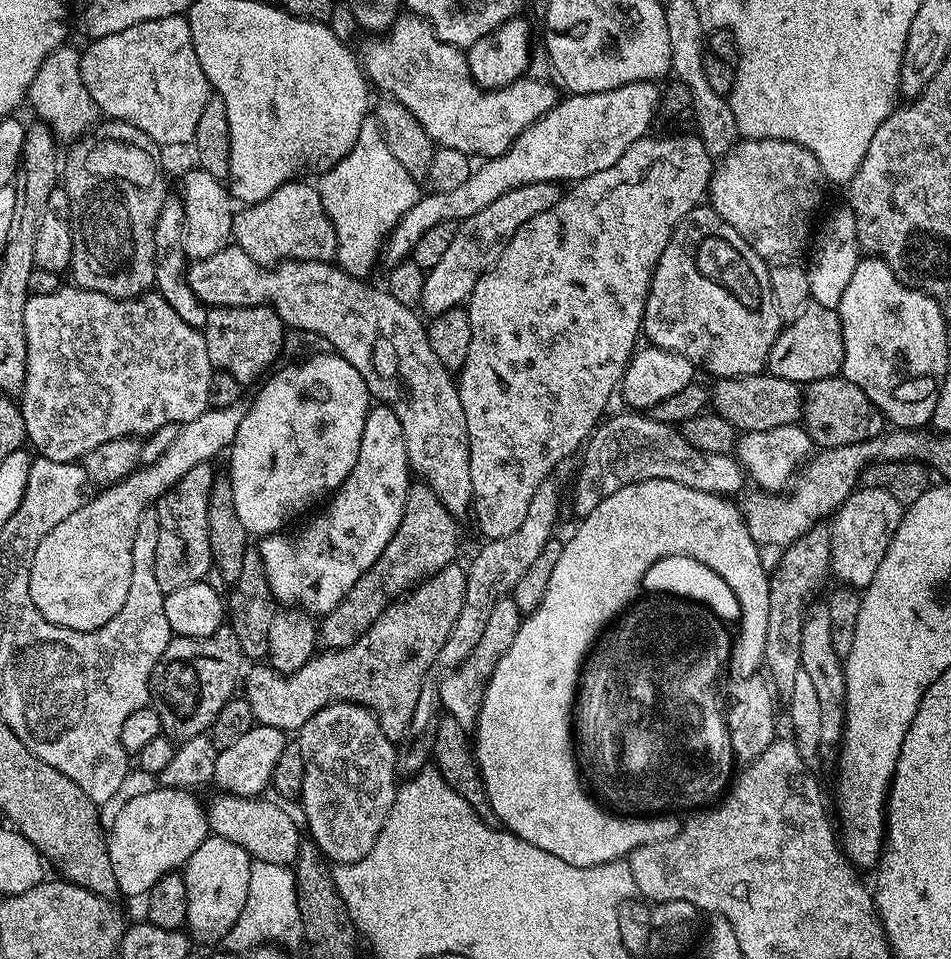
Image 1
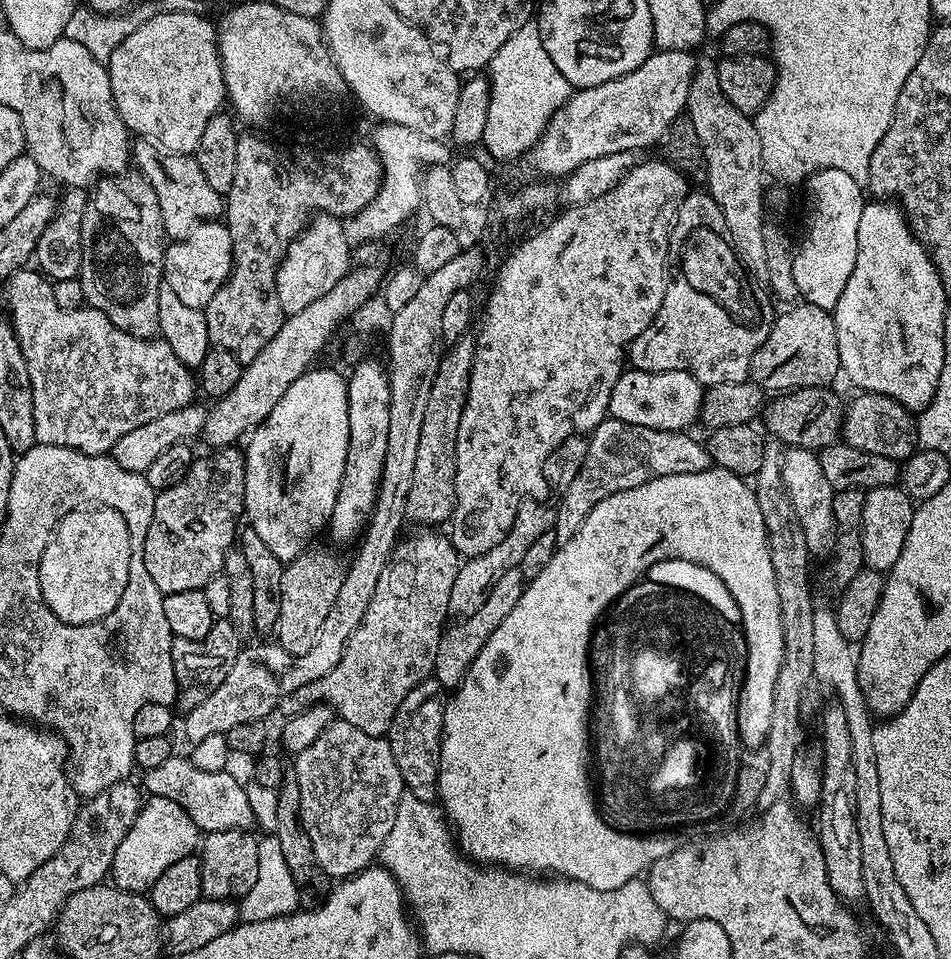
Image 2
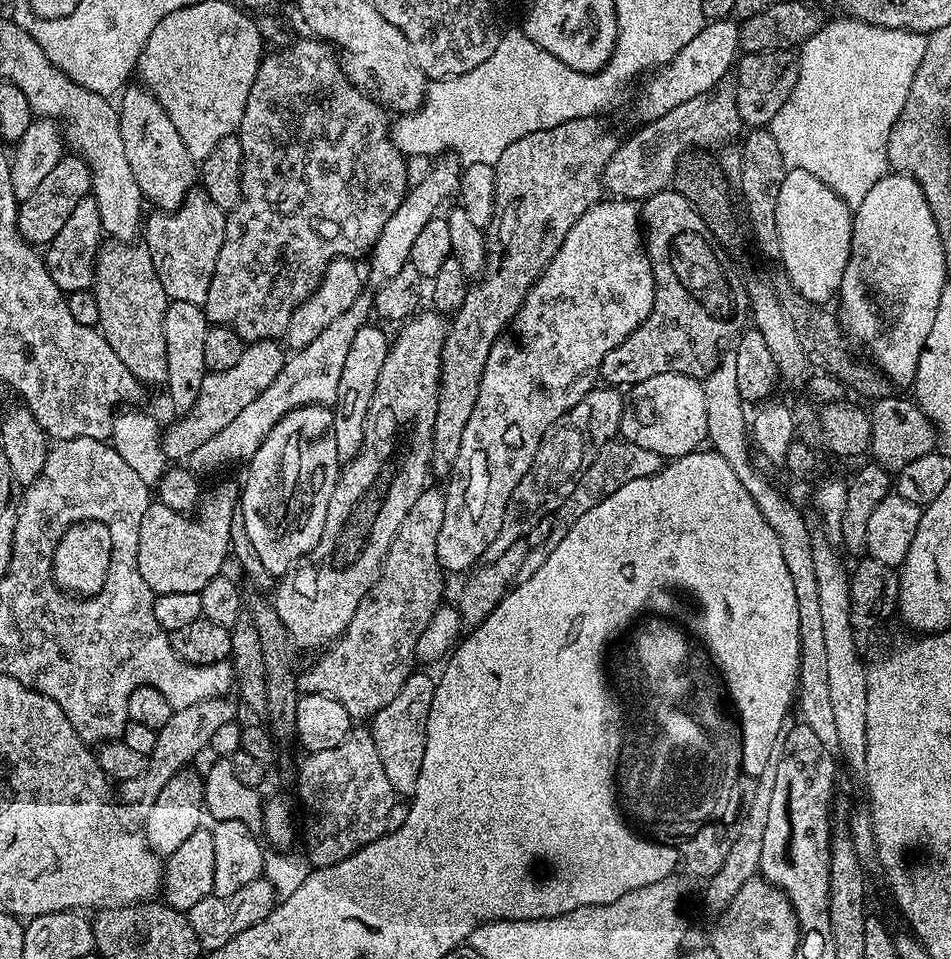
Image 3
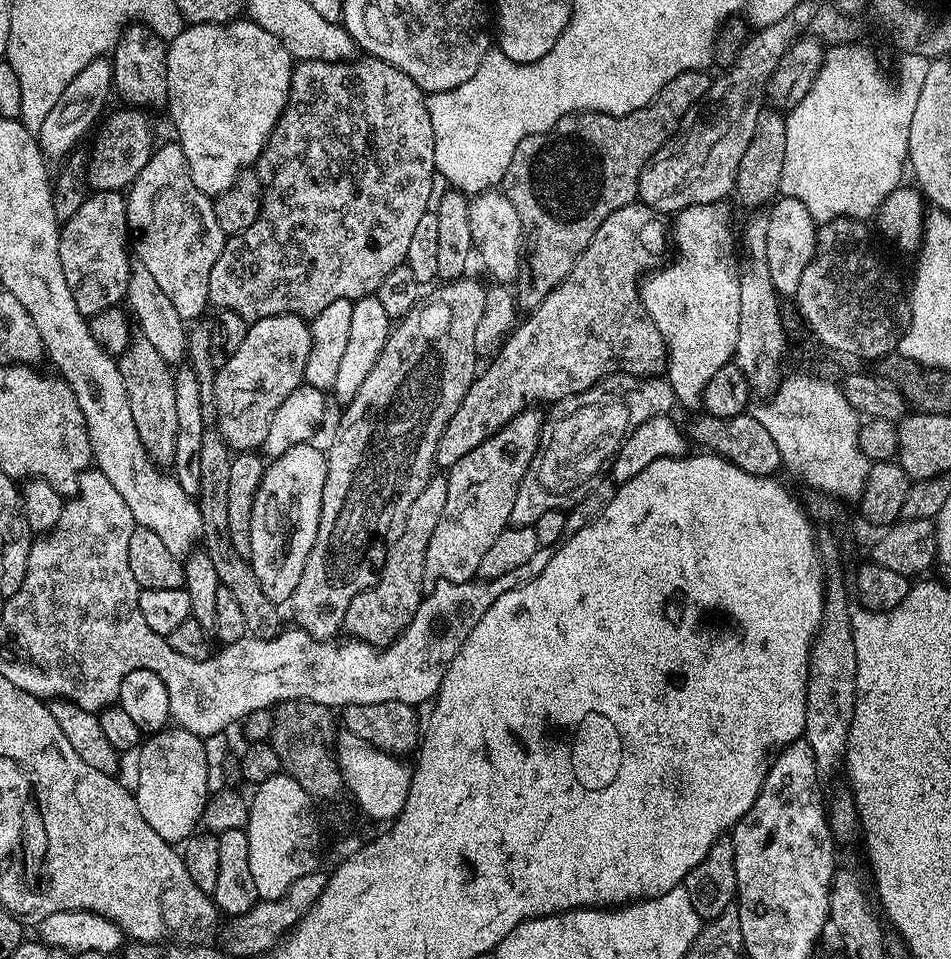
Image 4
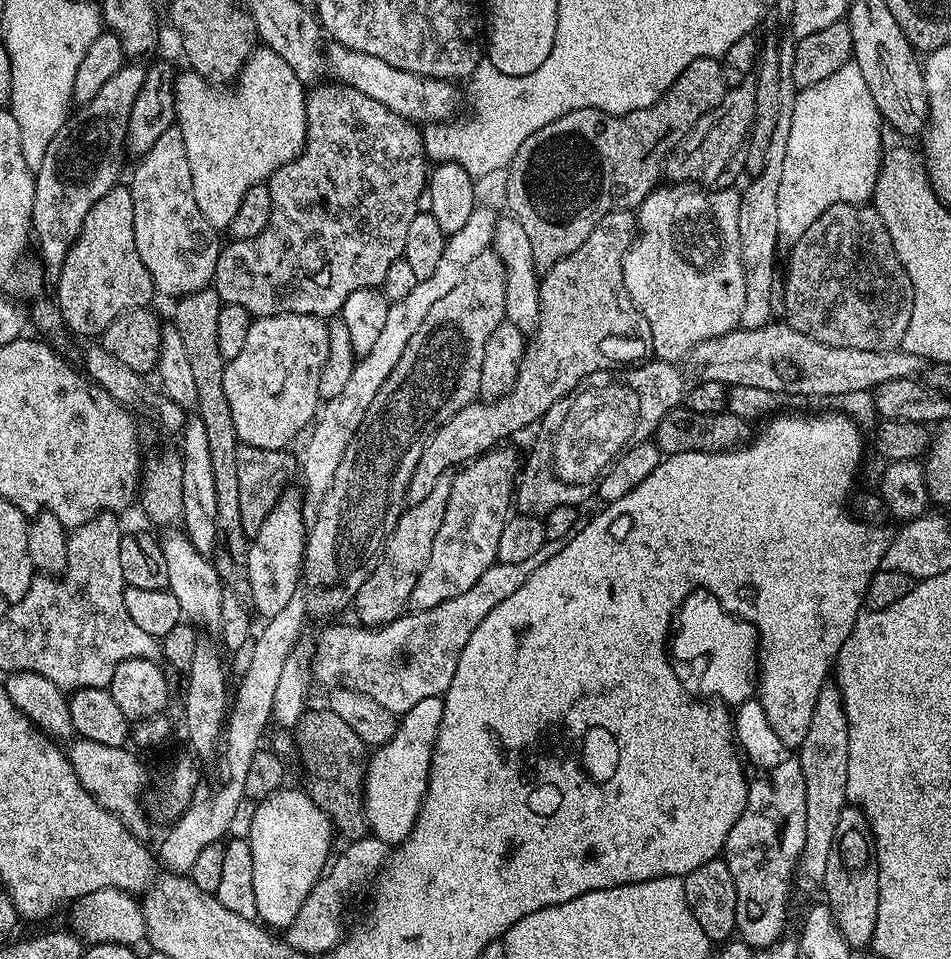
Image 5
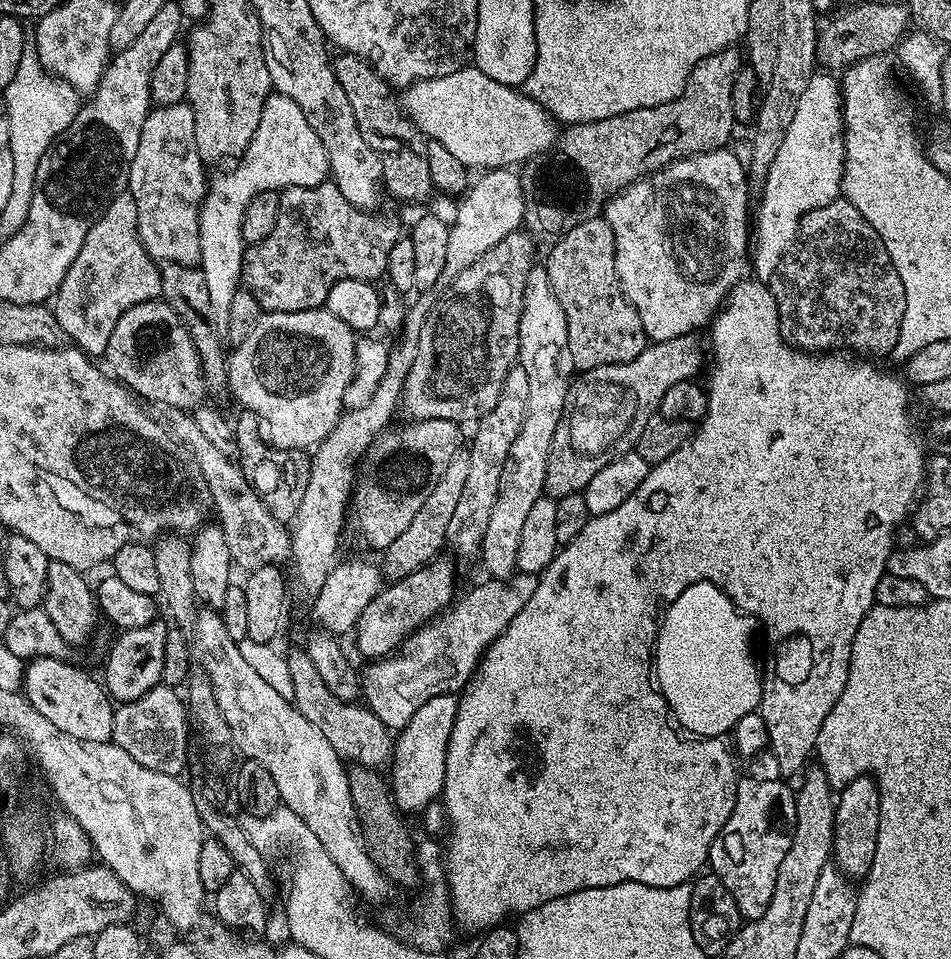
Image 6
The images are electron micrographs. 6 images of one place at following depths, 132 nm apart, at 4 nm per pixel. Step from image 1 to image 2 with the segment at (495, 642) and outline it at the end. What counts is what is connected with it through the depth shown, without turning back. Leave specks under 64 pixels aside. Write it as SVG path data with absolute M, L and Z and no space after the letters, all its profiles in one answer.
M520 569L510 570L510 574L502 574L502 578L494 582L494 590L490 590L486 602L482 602L482 606L478 606L474 614L457 619L453 628L452 625L445 627L444 637L438 642L438 658L434 658L434 678L445 690L454 690L463 682L474 658L478 658L478 652L482 650L482 646L486 646L490 634L494 634L498 626L502 626L502 618L506 618L506 614L514 610L525 587L526 581Z

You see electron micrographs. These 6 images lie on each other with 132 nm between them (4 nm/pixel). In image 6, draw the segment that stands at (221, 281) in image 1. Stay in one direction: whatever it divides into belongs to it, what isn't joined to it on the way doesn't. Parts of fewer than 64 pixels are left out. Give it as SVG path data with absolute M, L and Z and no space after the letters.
M187 102L153 107L142 122L142 138L138 138L138 150L134 162L130 162L127 191L134 198L134 206L138 206L138 234L142 246L157 265L181 264L194 268L200 263L200 203L206 191L204 168L206 164L200 159L194 138L192 107Z

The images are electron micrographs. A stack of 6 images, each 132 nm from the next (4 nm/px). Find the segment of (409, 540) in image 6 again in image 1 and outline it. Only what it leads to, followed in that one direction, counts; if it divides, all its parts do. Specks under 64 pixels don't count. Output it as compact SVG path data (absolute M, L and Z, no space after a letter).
M447 564L438 574L421 580L403 598L393 600L362 638L345 648L321 651L302 670L281 674L267 663L253 663L252 669L243 673L242 696L254 710L256 723L296 734L327 704L361 704L375 714L382 734L399 745L411 729L422 678L426 678L430 662L442 650L442 642L446 642L446 634L450 634L450 626L454 626L466 598L468 574L458 565Z

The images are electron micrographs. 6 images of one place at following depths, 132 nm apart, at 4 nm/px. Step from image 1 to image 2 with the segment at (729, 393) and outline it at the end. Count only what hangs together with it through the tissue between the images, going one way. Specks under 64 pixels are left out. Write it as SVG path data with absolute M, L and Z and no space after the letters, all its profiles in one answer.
M795 388L793 392L776 394L762 409L763 431L769 437L777 436L788 448L805 448L819 453L820 449L841 439L840 427L844 425L845 401L827 388Z

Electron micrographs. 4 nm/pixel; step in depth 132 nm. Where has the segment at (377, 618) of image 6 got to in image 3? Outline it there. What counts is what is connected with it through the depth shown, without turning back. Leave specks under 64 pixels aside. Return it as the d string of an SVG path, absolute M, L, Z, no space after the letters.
M604 198L601 199L599 204L590 206L590 210L586 210L586 214L582 214L582 218L578 218L578 222L574 222L574 226L570 226L570 234L566 234L566 242L562 242L562 246L558 250L558 254L554 254L554 258L550 262L550 266L546 266L546 270L541 276L536 279L536 285L526 294L526 298L522 302L522 306L518 310L518 314L513 318L512 323L507 332L504 335L499 336L494 342L494 346L490 346L490 358L486 358L486 370L482 370L482 386L478 386L478 402L474 402L474 411L470 413L470 422L466 422L466 431L462 434L462 450L458 450L458 462L452 467L451 476L447 477L446 491L444 492L444 501L446 502L446 518L442 518L442 530L438 530L438 562L445 573L452 574L452 572L464 572L475 569L477 565L481 563L484 551L490 546L490 542L494 542L494 538L498 538L498 530L502 530L502 518L506 514L506 502L510 502L510 494L514 494L514 486L518 486L518 482L522 482L522 478L530 470L530 466L534 462L536 457L536 451L538 446L542 442L542 438L550 430L552 424L556 424L561 418L566 415L571 408L578 406L584 398L586 398L588 392L592 391L594 387L594 373L599 369L600 363L606 358L606 354L610 354L610 350L614 350L614 346L618 346L629 336L634 334L634 330L638 330L646 323L648 319L653 315L652 307L656 304L656 276L652 273L652 260L644 253L646 249L646 236L642 231L642 208L635 200L621 200L619 198Z

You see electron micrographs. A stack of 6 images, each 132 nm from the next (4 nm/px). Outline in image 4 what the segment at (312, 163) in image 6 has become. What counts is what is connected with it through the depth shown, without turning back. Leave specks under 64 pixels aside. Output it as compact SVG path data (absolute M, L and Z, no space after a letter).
M232 18L227 22L208 24L189 23L172 37L167 50L166 112L172 115L172 124L176 127L175 139L182 154L186 154L192 181L207 196L215 198L232 185L237 173L245 166L255 165L260 157L268 135L274 130L288 102L294 57L283 42L274 38L274 34L262 30L262 26L247 18Z

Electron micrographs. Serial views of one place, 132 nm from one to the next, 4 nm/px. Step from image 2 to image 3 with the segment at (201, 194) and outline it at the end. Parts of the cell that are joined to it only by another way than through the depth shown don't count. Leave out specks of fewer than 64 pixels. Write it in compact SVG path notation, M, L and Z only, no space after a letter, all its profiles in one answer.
M125 87L118 100L122 147L126 150L126 159L130 162L134 182L138 182L138 190L142 190L145 201L153 209L173 212L184 205L188 193L197 187L198 164L186 150L162 102L158 102L158 98L147 88L132 87Z

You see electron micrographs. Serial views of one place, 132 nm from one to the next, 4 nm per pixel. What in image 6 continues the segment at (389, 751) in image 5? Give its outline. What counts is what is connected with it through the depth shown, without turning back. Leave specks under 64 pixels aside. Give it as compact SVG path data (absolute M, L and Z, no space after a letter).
M452 694L430 698L430 702L418 706L418 714L410 718L408 725L399 729L390 761L390 796L401 813L423 813L428 805L441 799L446 778L446 750L450 746L450 730L454 730L457 703L457 697Z

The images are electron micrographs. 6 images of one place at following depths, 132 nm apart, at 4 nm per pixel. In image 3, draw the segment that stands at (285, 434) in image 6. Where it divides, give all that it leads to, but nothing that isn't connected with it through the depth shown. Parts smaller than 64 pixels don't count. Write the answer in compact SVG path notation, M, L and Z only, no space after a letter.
M257 340L249 343L241 360L231 370L208 372L205 375L198 402L194 402L192 409L176 418L163 433L164 454L169 461L187 461L188 456L198 450L198 446L203 446L210 438L214 438L214 434L218 434L218 430L234 422L234 418L246 406L250 406L250 402L254 402L254 398L258 398L258 394L262 394L262 390L266 390L266 386L270 386L274 378L278 378L278 370L282 370L286 359L285 349L280 349L278 345L276 340Z

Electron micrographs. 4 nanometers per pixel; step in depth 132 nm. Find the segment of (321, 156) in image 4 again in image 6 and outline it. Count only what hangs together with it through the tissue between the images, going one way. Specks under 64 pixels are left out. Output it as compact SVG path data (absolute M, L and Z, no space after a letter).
M331 182L319 184L316 188L294 186L280 192L278 222L274 230L262 238L262 242L245 247L242 274L243 287L254 298L258 298L264 312L301 312L323 308L330 294L330 286L343 280L379 281L387 273L390 250L402 235L400 224L392 216L372 216L371 211L356 208Z

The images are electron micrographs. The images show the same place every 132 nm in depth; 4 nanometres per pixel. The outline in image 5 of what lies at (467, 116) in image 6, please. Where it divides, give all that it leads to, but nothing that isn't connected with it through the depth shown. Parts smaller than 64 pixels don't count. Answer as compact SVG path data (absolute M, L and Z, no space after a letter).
M335 42L326 48L326 68L336 75L339 83L350 86L354 90L362 90L375 101L382 102L394 114L404 116L413 122L432 120L447 121L456 110L460 96L456 93L457 85L450 80L435 80L429 76L419 76L406 70L398 70L398 66L390 66L390 62L382 62L382 58L374 58L370 54L362 54L358 50L350 50Z

